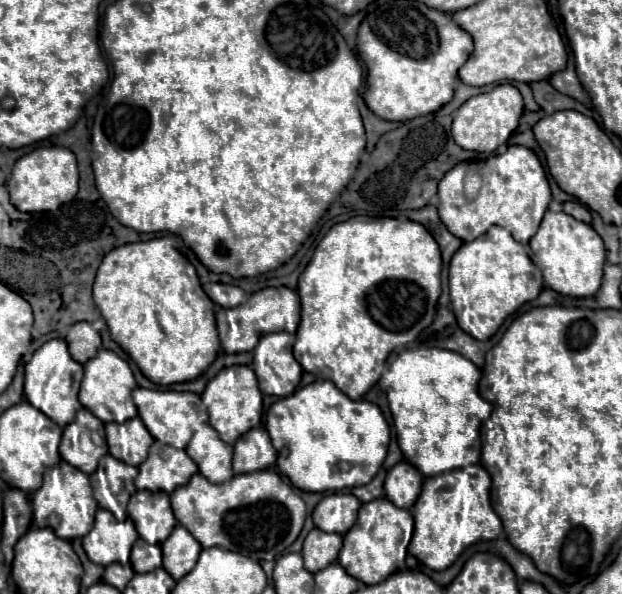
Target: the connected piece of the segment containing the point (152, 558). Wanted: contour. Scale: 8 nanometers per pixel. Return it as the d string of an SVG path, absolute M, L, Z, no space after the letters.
M138 538L138 542L134 542L134 550L130 554L130 562L134 566L134 570L138 574L156 570L158 566L162 566L162 550L156 544L148 544L142 538Z

